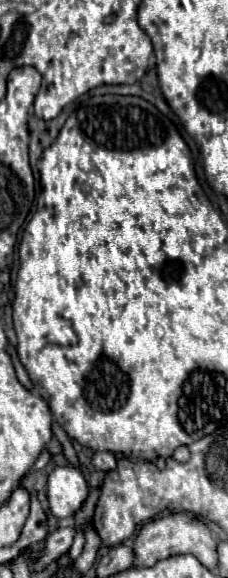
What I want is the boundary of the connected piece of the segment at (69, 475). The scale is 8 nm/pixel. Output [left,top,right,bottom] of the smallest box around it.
[48,466,88,518]

